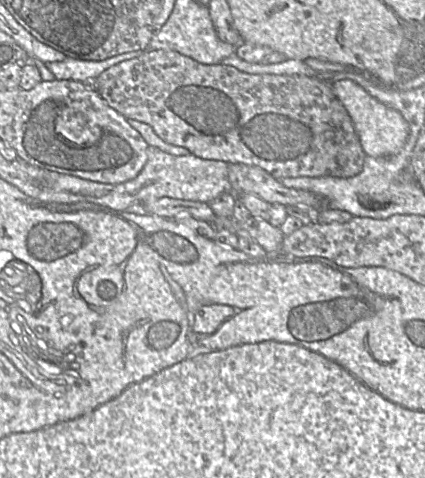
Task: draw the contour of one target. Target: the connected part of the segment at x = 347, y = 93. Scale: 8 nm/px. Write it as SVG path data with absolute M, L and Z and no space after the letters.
M344 79L334 82L332 90L350 115L366 155L388 157L401 151L409 135L409 124L399 111L386 106L351 80Z

